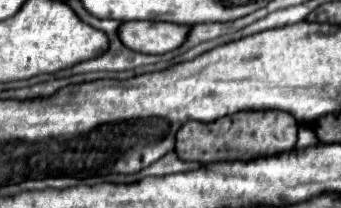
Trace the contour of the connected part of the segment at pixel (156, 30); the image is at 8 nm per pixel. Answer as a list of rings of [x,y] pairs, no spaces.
[[[122,22],[118,38],[134,52],[164,54],[178,48],[188,30],[186,26],[170,26],[170,22]]]

